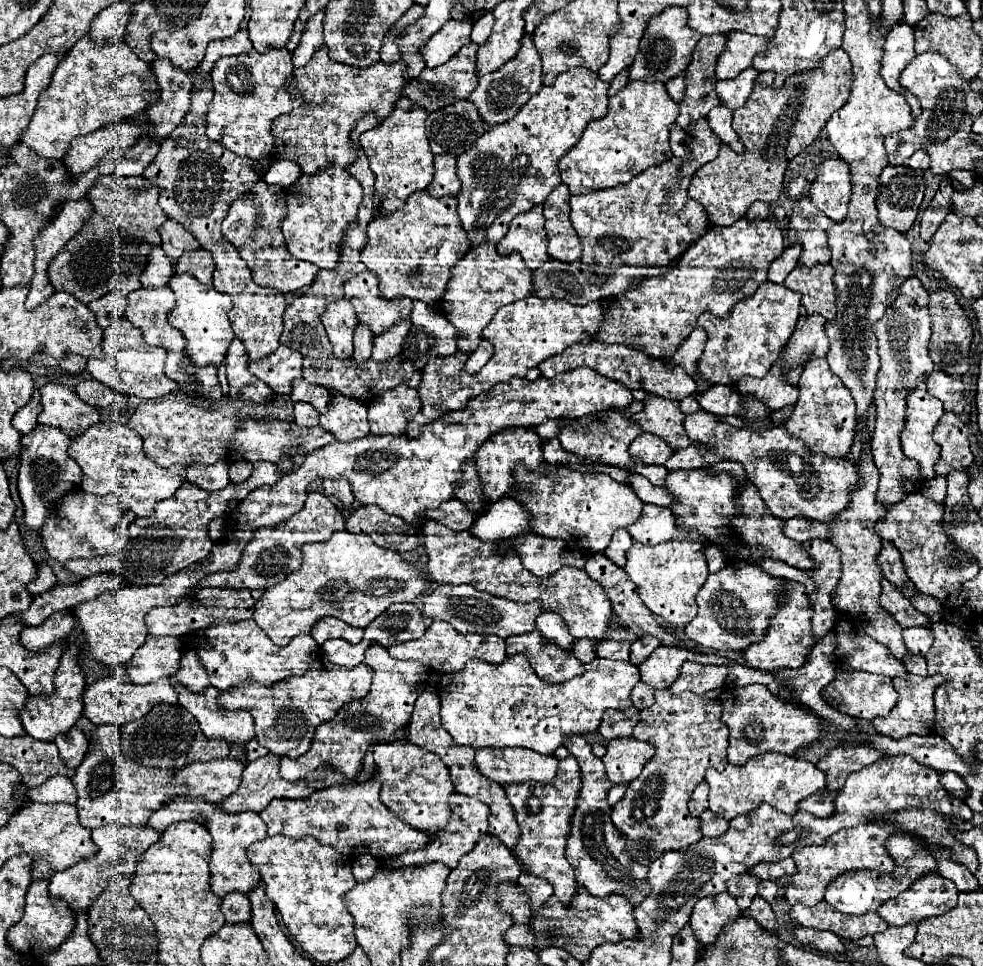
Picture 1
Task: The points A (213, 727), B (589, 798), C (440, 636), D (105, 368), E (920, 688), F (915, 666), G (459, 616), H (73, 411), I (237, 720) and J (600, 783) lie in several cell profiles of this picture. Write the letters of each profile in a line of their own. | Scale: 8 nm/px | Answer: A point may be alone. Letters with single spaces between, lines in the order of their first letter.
A I
B J
C
D
E
F
G
H

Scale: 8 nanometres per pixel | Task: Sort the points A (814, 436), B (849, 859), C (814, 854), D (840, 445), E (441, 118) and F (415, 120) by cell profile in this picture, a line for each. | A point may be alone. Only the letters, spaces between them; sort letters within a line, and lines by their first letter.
A D
B C
E
F

